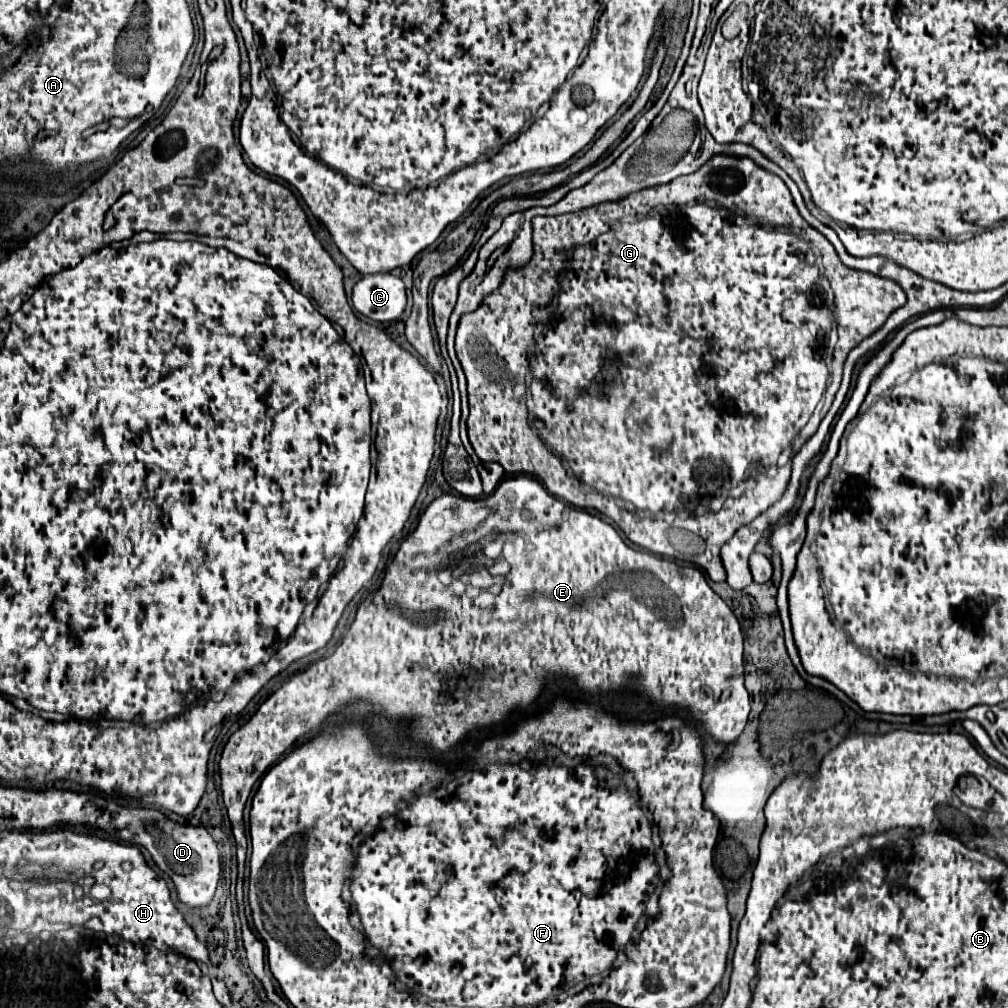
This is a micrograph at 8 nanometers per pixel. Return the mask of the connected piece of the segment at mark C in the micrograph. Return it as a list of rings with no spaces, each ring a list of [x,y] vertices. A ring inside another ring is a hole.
[[[367,274],[353,288],[353,306],[375,322],[397,320],[405,310],[405,286],[395,274]]]

